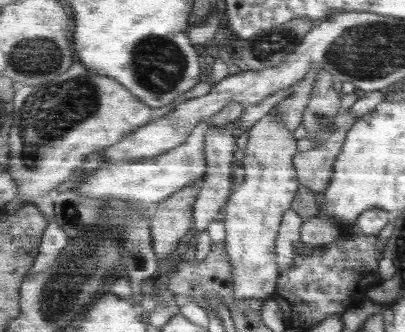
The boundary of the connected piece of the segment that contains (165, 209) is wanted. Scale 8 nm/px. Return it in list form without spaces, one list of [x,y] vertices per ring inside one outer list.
[[[204,181],[192,184],[159,203],[157,213],[152,216],[154,251],[159,260],[170,258],[172,252],[180,249],[184,236],[195,232],[195,206],[203,186]]]

